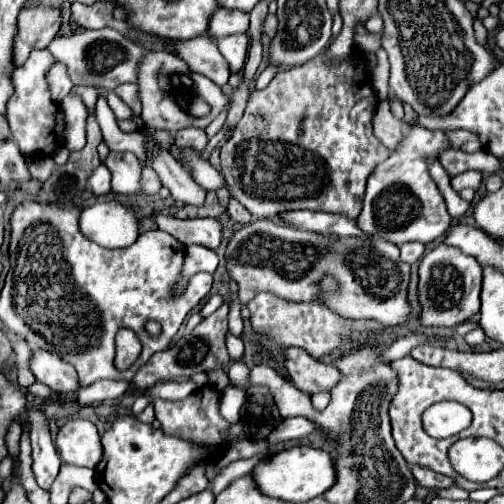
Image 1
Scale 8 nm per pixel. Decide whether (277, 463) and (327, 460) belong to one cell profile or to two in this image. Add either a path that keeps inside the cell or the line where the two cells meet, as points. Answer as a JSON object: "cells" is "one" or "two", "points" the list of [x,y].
{"cells":"one","points":[[302,470]]}

